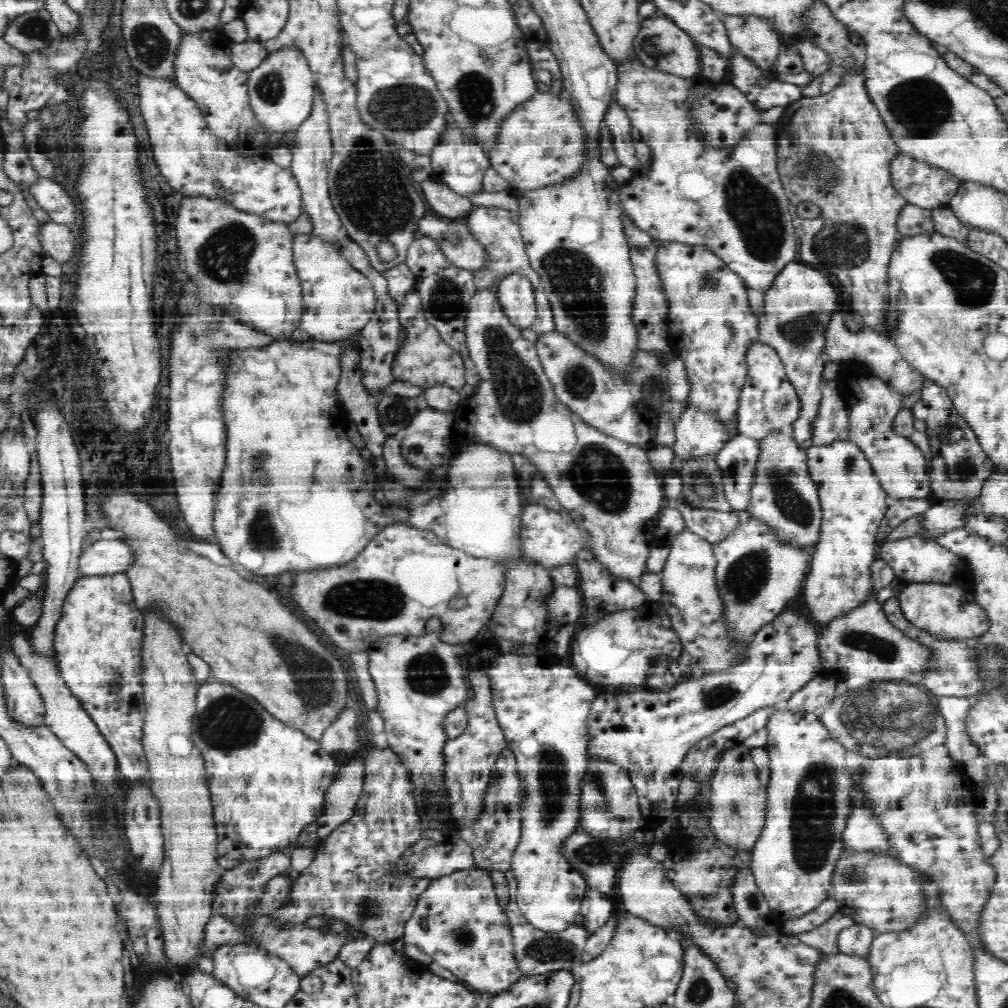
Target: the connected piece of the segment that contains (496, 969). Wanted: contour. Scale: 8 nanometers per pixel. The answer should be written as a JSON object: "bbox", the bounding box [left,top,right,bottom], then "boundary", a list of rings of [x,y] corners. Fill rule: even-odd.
{"bbox":[402,862,523,994],"boundary":[[[474,862],[468,868],[433,879],[426,890],[418,895],[412,916],[407,920],[402,940],[404,945],[414,946],[433,956],[434,962],[450,970],[458,982],[466,984],[473,991],[479,993],[486,990],[496,994],[506,990],[512,982],[516,982],[516,978],[520,978],[523,974],[518,971],[514,961],[508,919],[506,919],[505,910],[498,903],[490,874],[490,870],[477,866]]]}

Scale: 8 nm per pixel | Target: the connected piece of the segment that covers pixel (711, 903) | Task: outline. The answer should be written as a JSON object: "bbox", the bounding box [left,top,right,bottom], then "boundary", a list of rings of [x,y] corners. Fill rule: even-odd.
{"bbox":[690,890,740,925],"boundary":[[[722,890],[720,894],[716,894],[716,898],[690,901],[696,914],[706,921],[719,925],[734,925],[740,922],[731,890]]]}

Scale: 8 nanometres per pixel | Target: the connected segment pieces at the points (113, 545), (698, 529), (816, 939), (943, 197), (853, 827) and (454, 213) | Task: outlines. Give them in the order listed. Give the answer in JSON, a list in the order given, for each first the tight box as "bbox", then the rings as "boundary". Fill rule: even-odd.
[{"bbox":[79,537,138,577],"boundary":[[[130,537],[99,539],[84,549],[79,561],[79,570],[82,577],[126,572],[136,564],[136,556],[138,552],[131,546]]]},{"bbox":[672,495,741,545],"boundary":[[[687,495],[672,505],[680,509],[686,527],[713,545],[723,543],[741,525],[741,515],[736,510],[713,511],[694,503]]]},{"bbox":[799,912,855,956],"boundary":[[[838,912],[816,930],[799,934],[799,939],[814,948],[820,949],[822,953],[836,956],[841,953],[837,945],[839,932],[854,925],[855,922],[852,918]]]},{"bbox":[890,146,960,212],"boundary":[[[896,146],[896,154],[890,160],[890,182],[900,197],[931,212],[939,212],[948,208],[951,198],[956,194],[960,179],[949,170],[929,164],[922,158],[914,158]]]},{"bbox":[843,796,888,850],"boundary":[[[856,796],[854,814],[848,828],[844,831],[843,841],[845,846],[853,846],[856,850],[888,850],[888,841],[884,831],[880,830],[880,824],[873,815],[860,803],[860,796]]]},{"bbox":[418,181,478,218],"boundary":[[[424,181],[418,184],[424,192],[427,204],[432,206],[436,215],[446,218],[467,218],[474,209],[478,208],[468,197],[460,196],[448,188],[448,185],[436,181]]]}]

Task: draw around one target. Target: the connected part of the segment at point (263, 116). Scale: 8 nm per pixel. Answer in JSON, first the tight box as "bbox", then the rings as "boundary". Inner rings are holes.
{"bbox":[248,49,315,133],"boundary":[[[296,49],[269,53],[269,57],[255,70],[250,71],[248,90],[251,107],[263,126],[273,132],[294,133],[311,115],[315,105],[313,75],[306,59]]]}

